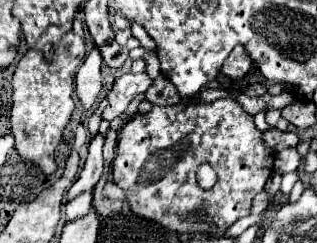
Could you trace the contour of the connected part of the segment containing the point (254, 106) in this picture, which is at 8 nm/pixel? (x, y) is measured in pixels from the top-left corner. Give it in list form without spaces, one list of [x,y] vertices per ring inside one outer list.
[[[239,93],[237,97],[235,97],[235,101],[249,113],[249,115],[257,115],[257,113],[261,113],[261,111],[265,111],[265,107],[261,105],[261,101],[257,99],[257,97],[247,97],[247,95],[243,95],[243,93]]]

